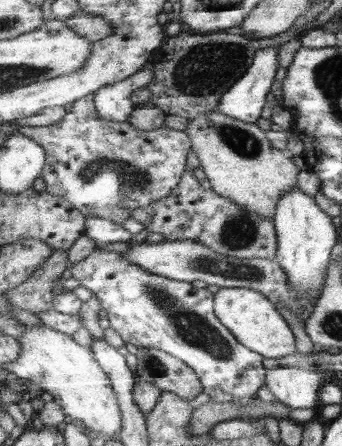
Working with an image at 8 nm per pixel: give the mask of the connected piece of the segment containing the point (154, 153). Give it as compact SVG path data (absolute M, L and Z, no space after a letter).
M94 94L74 102L73 110L53 126L20 124L19 131L33 138L47 151L47 162L42 172L46 190L67 199L67 202L71 202L86 217L96 214L99 218L106 218L120 225L131 218L131 210L148 208L155 202L167 198L178 188L187 170L187 158L192 150L192 140L187 131L167 125L152 131L142 131L135 128L131 121L117 122L101 118L96 109Z

